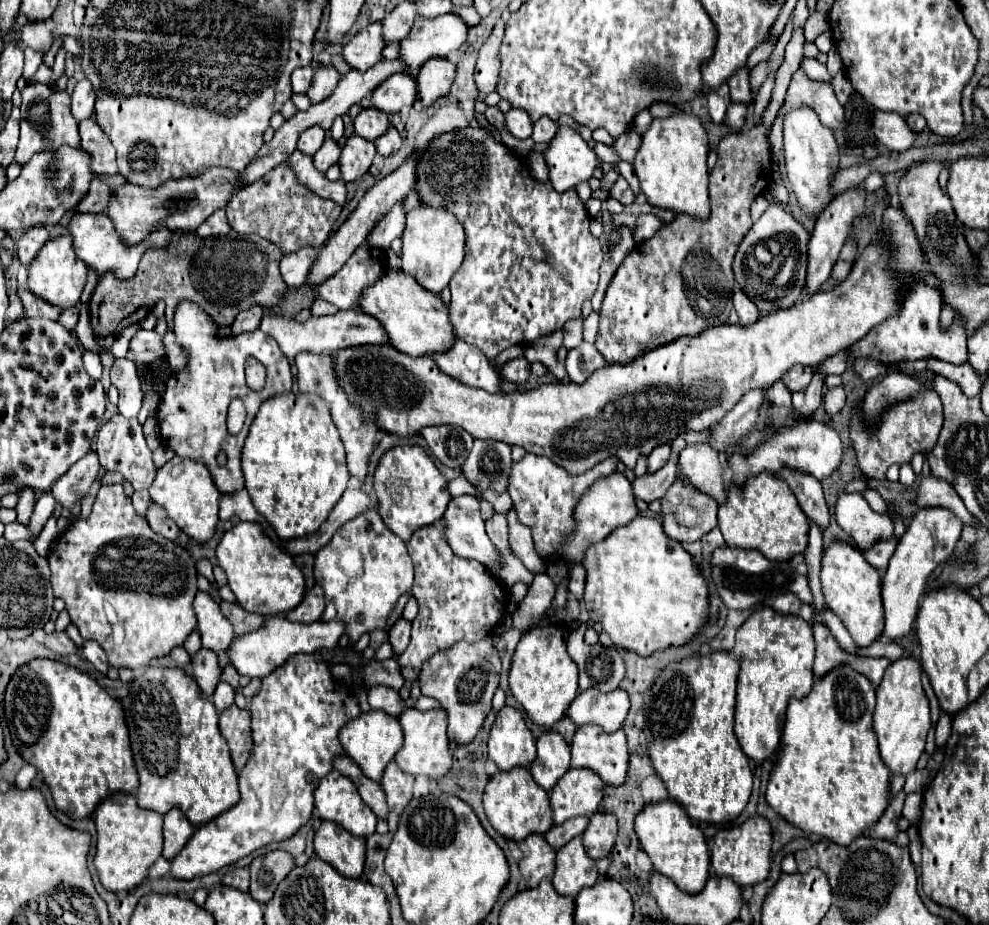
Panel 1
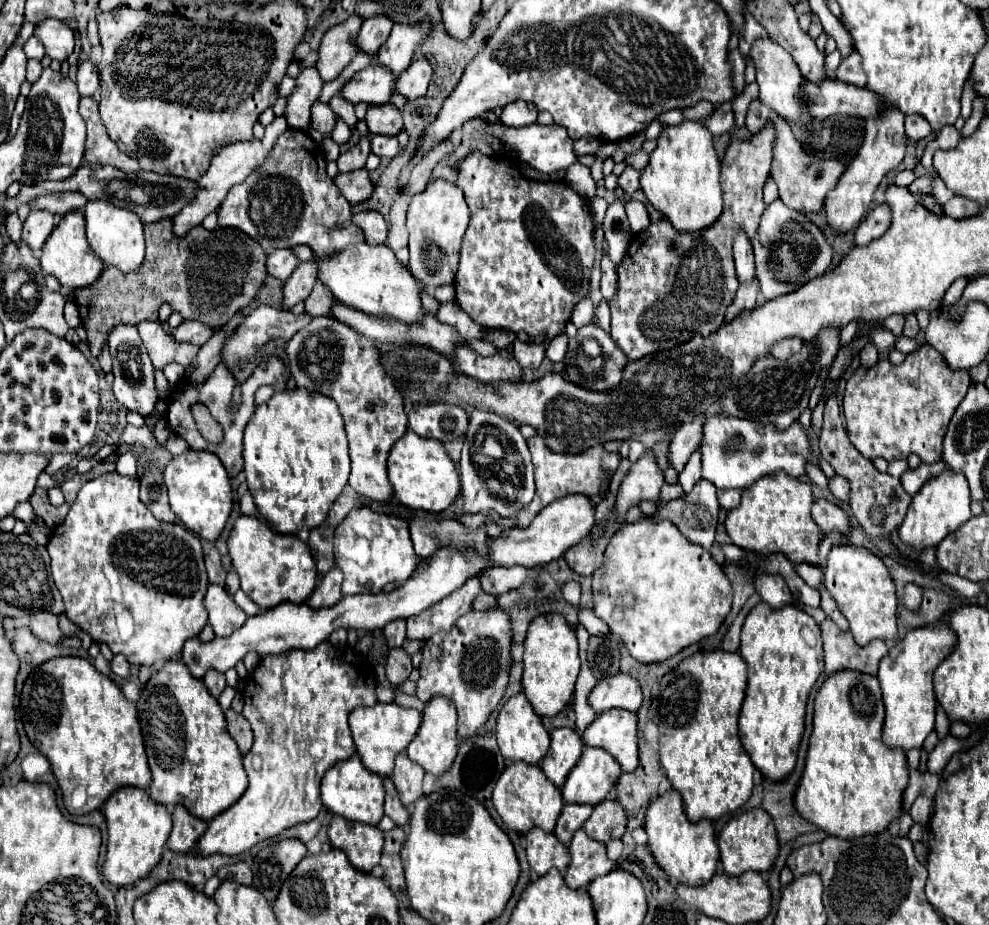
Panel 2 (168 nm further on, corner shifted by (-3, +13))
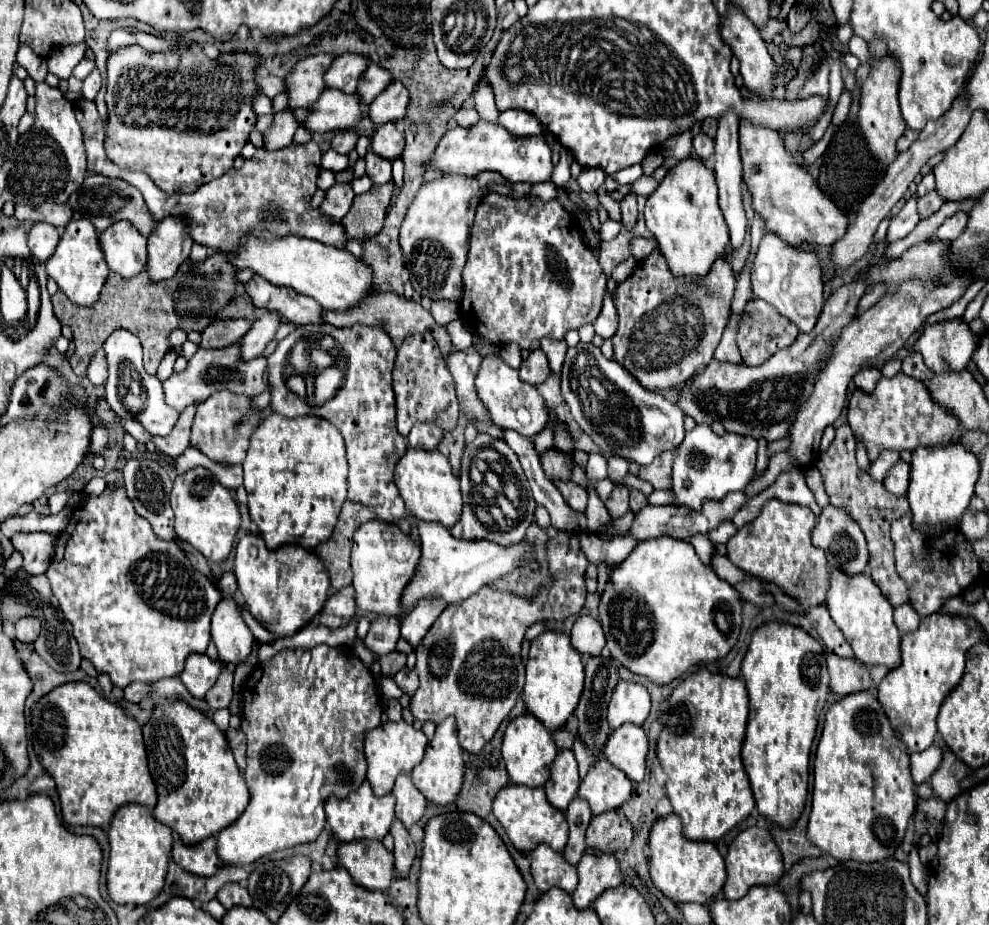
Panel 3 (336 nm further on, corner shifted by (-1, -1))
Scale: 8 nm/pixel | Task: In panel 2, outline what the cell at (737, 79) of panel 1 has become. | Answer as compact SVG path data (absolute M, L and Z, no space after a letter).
M746 12L746 16L748 16L748 18L746 18L746 28L740 32L740 52L742 52L744 58L750 54L752 44L754 44L758 38L766 36L766 30L760 28L760 24L754 20L754 16L750 16L748 12Z

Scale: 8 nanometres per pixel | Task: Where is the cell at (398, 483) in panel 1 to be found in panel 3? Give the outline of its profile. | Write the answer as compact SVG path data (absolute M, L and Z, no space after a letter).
M408 448L394 470L394 482L400 490L400 496L404 498L406 510L418 520L440 522L446 528L452 528L460 520L460 512L462 512L460 482L454 476L448 458L442 452Z

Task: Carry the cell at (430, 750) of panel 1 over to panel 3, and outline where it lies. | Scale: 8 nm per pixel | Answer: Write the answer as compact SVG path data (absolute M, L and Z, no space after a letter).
M446 718L438 728L436 728L436 734L434 738L430 740L428 748L426 748L426 754L424 754L424 760L412 770L412 782L414 786L434 804L440 804L440 806L446 806L450 802L456 800L456 794L460 794L460 786L462 786L462 780L464 780L464 752L462 752L462 746L458 742L458 734L456 734L456 722L454 718Z

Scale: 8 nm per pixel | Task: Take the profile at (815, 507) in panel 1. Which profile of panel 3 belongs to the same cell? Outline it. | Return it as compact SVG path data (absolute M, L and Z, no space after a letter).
M826 506L812 532L812 544L826 552L828 564L834 570L842 570L846 574L860 574L866 570L866 564L868 564L866 538L864 538L864 532L860 530L860 526L852 520L852 516L846 510L840 510L836 506Z

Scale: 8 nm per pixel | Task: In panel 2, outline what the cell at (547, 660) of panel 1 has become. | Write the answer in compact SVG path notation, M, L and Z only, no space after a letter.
M540 614L536 616L526 632L524 640L524 674L522 686L528 702L538 716L556 716L564 706L568 706L574 684L580 670L578 642L574 628L560 614Z

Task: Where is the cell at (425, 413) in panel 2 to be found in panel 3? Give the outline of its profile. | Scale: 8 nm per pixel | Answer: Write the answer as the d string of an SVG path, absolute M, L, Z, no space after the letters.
M418 422L416 426L412 426L408 436L412 448L424 448L424 450L434 450L440 440L442 440L442 430L432 426L432 422Z

